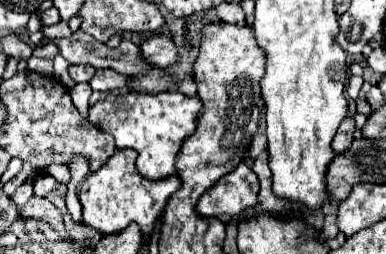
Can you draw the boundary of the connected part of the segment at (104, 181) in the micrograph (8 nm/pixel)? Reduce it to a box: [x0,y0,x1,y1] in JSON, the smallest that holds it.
[81,149,181,237]

